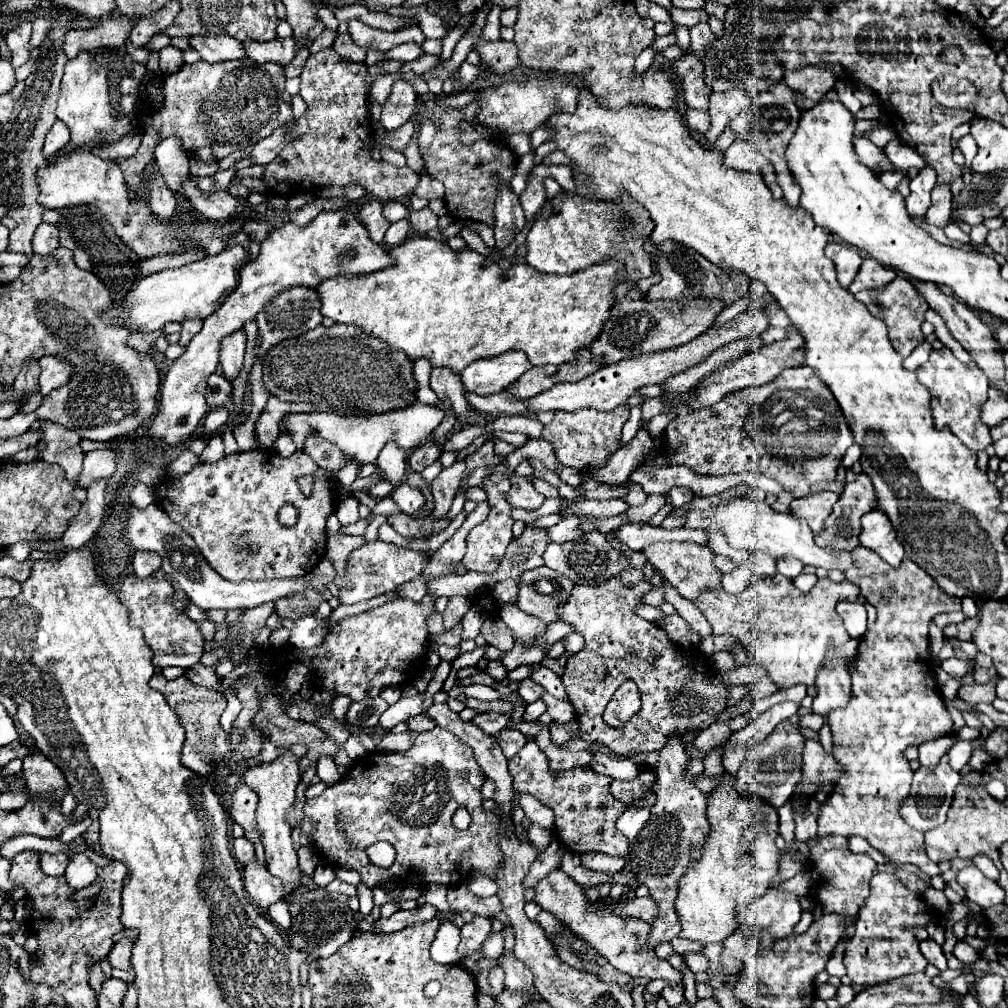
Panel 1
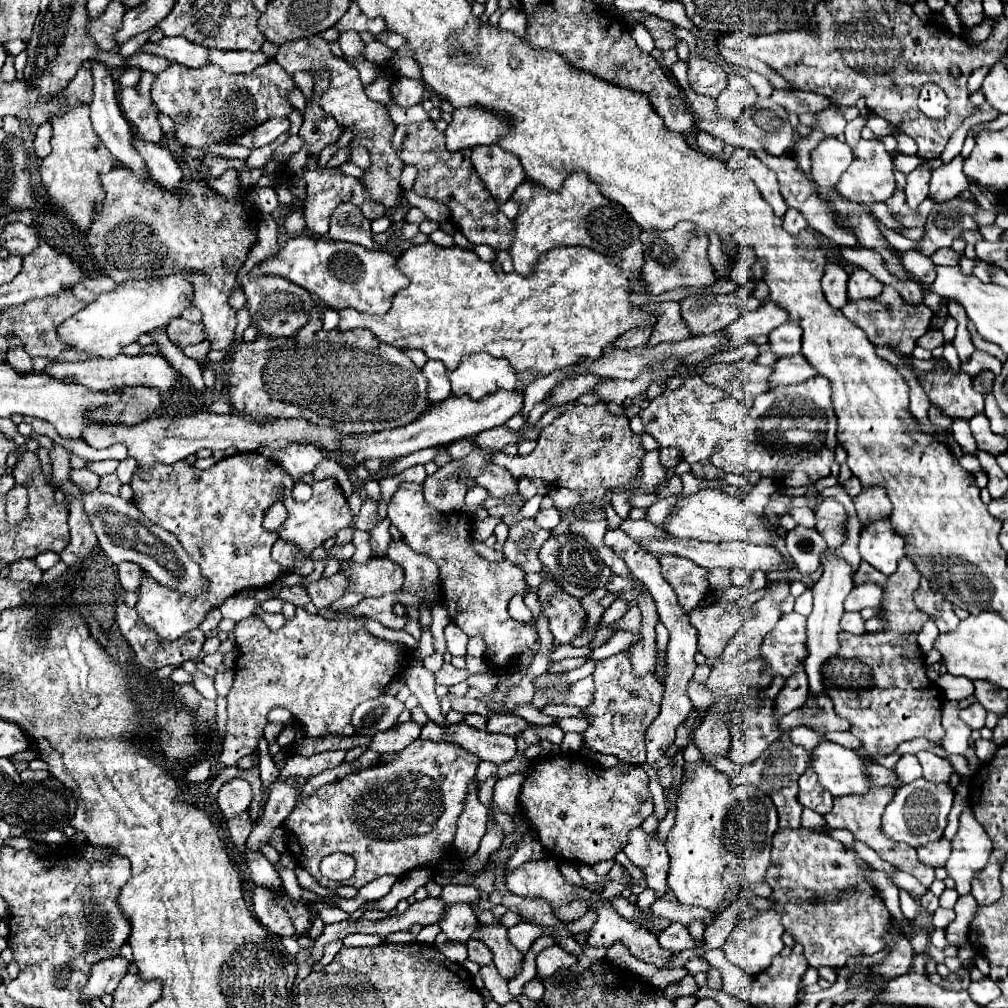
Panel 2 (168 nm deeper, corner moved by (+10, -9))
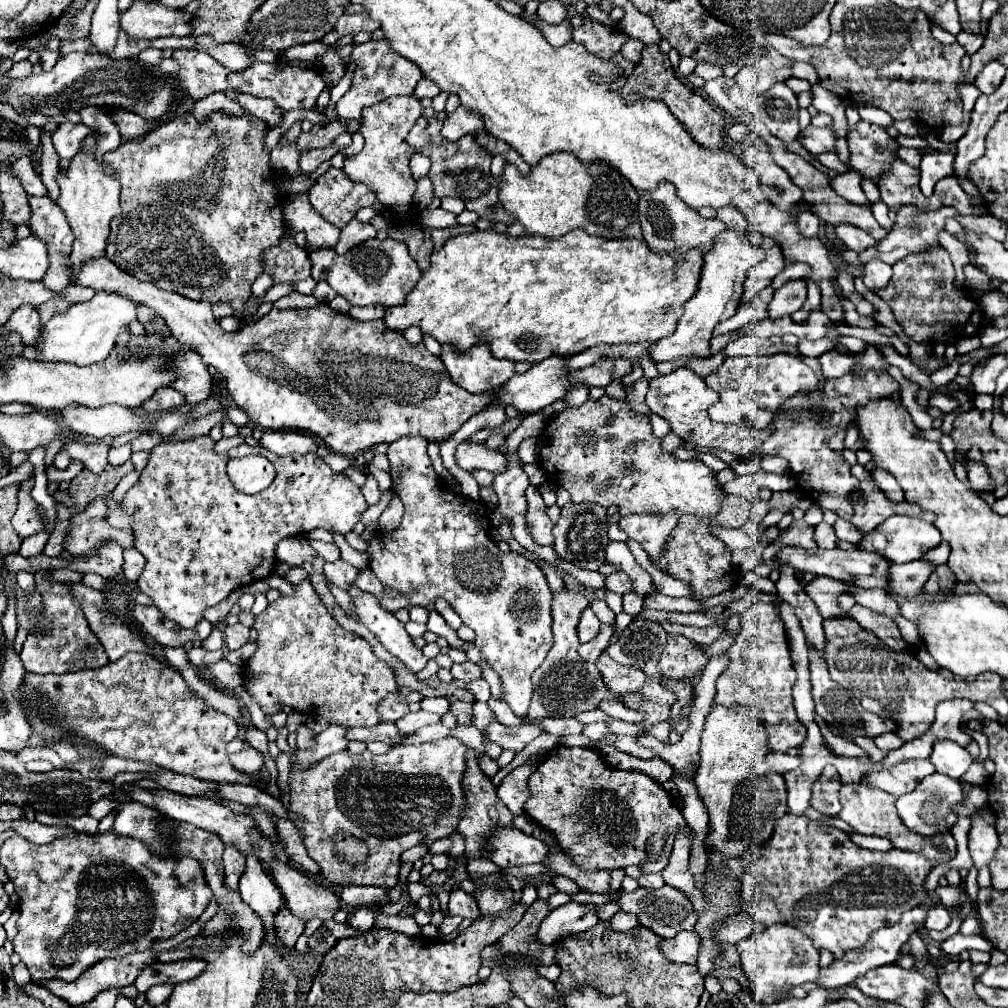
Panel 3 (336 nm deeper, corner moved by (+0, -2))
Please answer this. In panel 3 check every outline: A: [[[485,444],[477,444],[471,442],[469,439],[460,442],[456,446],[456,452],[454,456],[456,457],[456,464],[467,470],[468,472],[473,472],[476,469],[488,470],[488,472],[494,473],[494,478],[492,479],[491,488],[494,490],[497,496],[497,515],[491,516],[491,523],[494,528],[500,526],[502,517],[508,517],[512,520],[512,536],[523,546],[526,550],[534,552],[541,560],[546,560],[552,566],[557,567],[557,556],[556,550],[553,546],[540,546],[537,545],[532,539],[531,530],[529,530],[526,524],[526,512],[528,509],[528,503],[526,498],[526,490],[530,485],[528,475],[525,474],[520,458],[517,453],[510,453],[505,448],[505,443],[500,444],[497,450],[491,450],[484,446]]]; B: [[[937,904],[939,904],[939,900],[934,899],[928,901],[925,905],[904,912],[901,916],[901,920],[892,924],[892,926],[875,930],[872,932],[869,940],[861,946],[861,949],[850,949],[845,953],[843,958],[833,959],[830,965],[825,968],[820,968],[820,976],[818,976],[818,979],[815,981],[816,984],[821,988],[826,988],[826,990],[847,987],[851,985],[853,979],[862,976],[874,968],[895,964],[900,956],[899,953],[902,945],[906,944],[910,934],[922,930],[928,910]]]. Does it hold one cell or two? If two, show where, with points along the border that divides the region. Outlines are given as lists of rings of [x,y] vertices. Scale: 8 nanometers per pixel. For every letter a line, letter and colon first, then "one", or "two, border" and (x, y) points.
A: two, border (498, 449), (506, 458), (506, 469), (494, 475)
B: one

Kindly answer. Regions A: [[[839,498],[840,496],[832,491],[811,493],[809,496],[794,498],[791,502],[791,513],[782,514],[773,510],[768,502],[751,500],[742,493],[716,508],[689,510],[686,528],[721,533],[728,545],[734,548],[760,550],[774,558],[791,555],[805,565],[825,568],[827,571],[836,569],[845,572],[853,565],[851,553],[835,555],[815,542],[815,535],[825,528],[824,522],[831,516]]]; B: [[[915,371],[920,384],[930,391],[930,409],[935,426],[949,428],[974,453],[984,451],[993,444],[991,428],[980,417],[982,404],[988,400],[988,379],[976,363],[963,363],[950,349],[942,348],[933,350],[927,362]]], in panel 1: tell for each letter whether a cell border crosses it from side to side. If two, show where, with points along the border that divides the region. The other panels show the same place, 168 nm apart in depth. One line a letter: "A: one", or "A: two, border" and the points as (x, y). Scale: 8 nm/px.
A: two, border (790, 515), (804, 519), (814, 535)
B: one

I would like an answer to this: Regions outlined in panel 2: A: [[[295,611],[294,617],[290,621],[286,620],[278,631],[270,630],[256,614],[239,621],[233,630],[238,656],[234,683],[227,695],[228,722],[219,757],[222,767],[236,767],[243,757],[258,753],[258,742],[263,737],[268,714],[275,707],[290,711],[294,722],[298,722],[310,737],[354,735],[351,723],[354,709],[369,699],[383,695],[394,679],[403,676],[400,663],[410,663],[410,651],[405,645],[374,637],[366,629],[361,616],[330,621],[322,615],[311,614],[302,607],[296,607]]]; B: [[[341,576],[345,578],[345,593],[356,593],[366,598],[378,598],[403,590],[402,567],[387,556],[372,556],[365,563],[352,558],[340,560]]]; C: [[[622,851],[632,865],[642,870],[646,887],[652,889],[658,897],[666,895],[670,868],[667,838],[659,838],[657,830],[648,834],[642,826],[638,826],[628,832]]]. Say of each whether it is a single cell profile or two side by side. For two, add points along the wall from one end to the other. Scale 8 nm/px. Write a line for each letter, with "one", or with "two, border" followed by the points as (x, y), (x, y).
A: one
B: one
C: one

